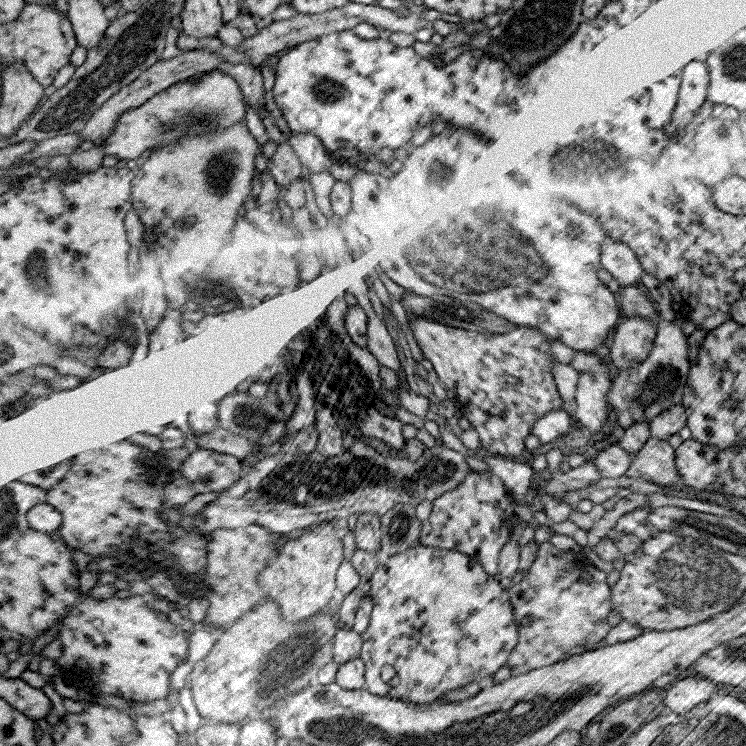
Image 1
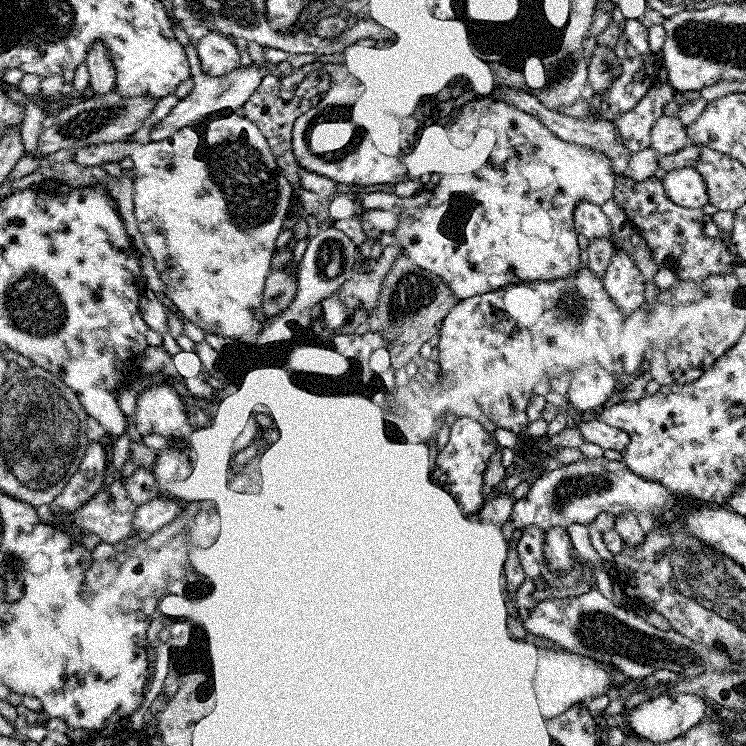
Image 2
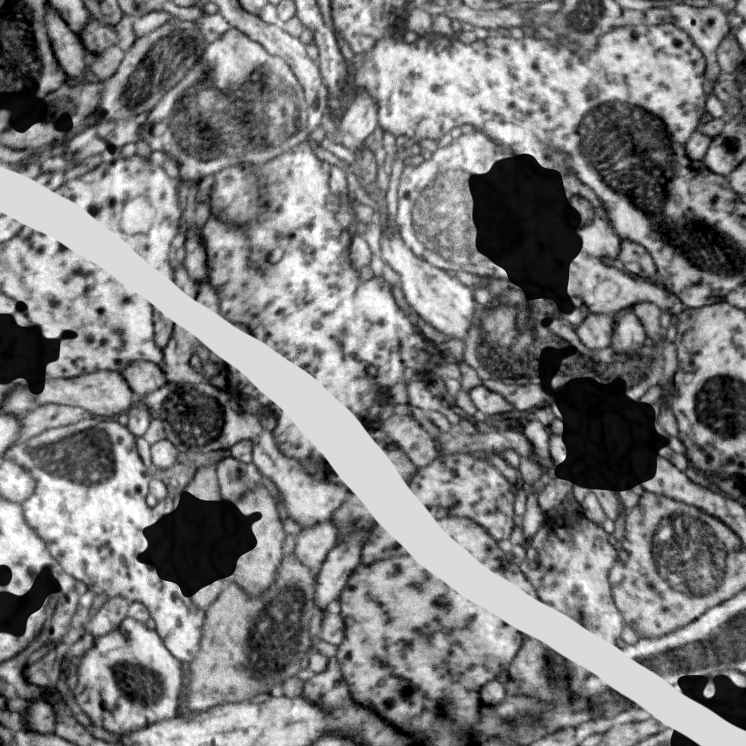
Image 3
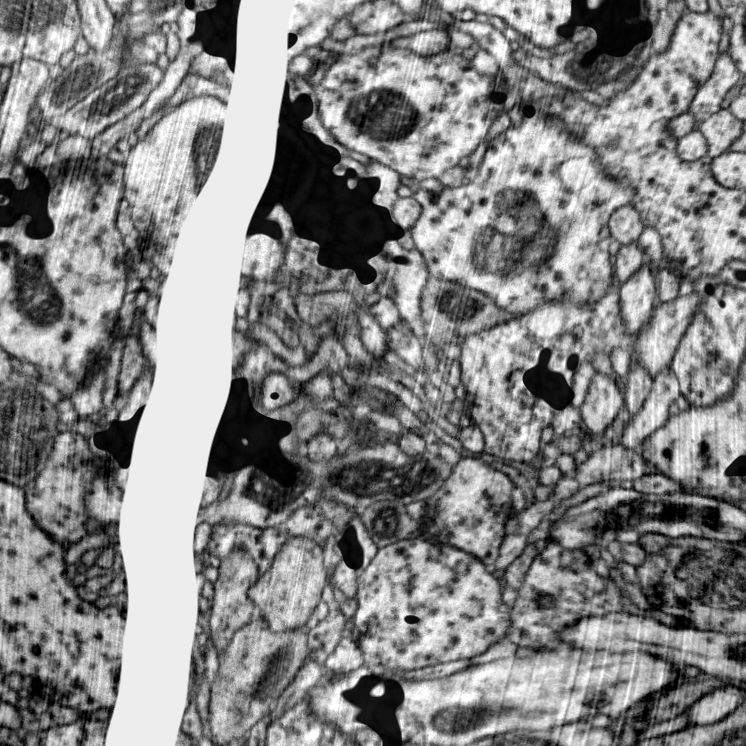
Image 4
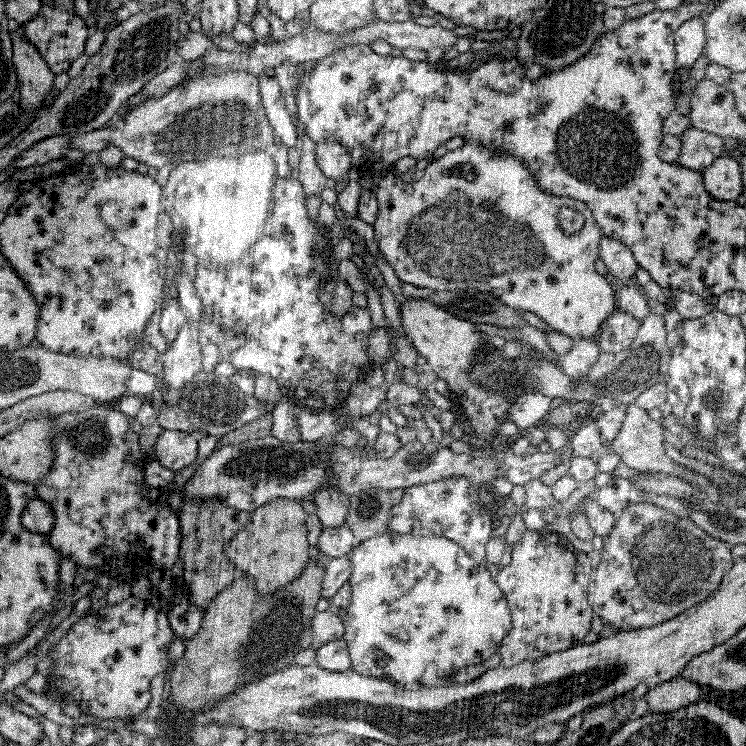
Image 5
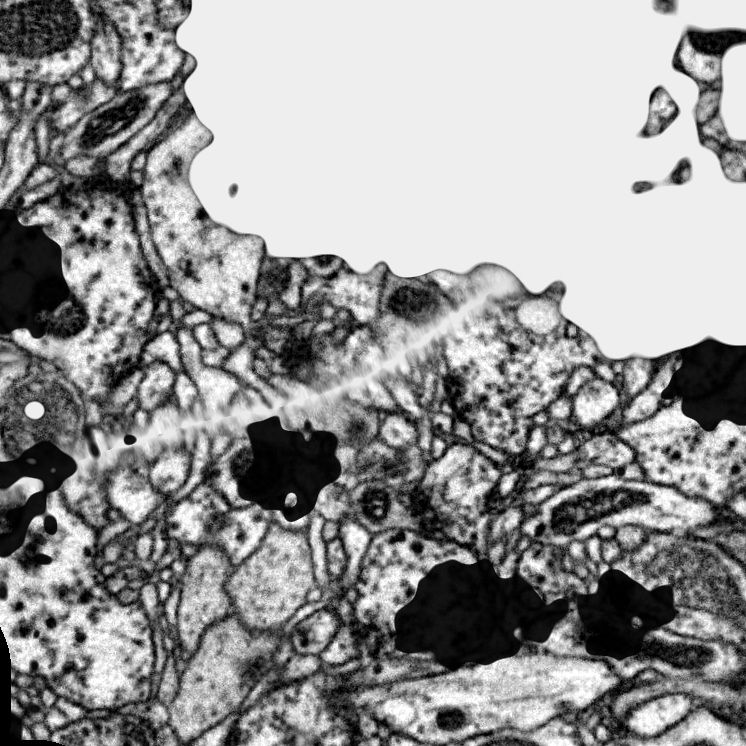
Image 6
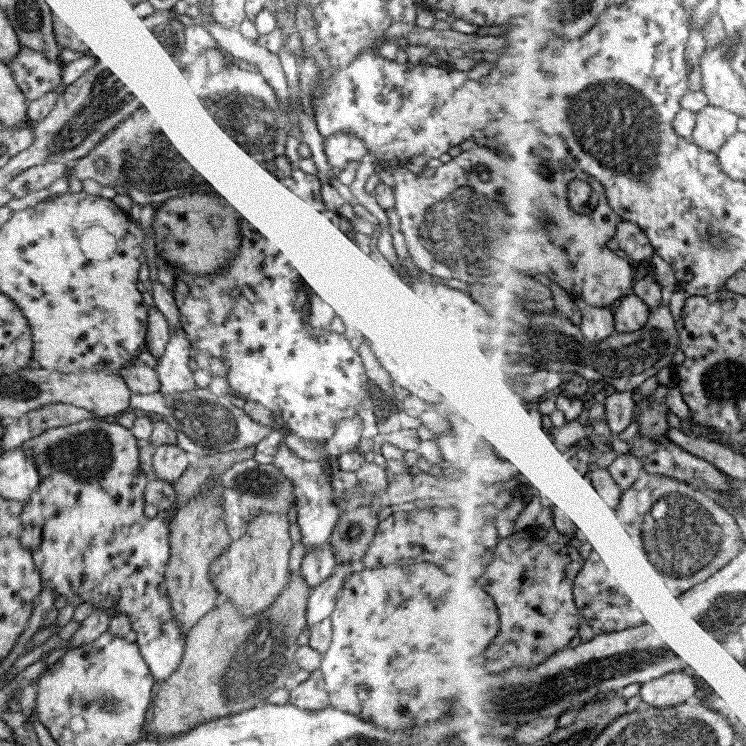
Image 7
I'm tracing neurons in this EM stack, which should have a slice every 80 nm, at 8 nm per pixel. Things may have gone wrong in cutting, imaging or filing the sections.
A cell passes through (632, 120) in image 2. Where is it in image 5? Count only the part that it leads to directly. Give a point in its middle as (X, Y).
(689, 38)

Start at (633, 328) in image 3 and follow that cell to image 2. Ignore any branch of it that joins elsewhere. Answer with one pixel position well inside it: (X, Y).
(623, 283)

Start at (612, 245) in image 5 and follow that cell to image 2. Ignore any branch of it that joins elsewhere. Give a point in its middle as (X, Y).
(590, 222)

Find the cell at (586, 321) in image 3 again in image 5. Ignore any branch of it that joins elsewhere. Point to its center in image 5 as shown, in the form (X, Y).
(584, 352)

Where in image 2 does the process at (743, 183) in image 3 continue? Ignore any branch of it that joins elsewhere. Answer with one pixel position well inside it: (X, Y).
(684, 187)

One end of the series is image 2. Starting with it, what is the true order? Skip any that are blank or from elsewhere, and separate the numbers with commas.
2, 6, 4, 1, 5, 7, 3

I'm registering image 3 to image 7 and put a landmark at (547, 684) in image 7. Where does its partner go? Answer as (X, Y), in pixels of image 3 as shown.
(571, 703)

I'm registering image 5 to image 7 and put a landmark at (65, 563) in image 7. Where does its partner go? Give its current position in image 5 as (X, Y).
(77, 540)

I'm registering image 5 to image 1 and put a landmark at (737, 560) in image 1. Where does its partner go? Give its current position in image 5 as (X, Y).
(714, 546)

